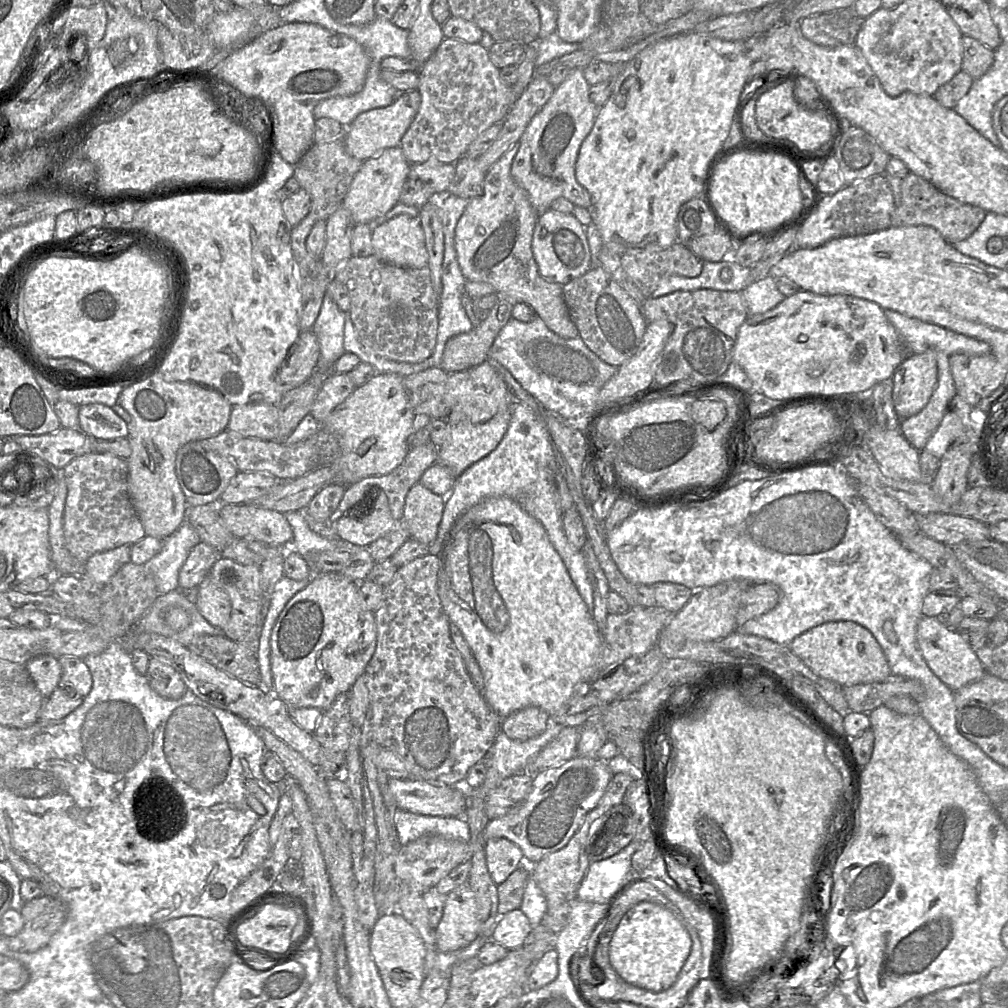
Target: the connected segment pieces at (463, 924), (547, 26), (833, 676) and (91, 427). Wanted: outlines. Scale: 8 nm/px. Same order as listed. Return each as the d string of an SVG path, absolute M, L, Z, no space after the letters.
M468 882L447 894L441 920L434 930L436 948L443 953L466 947L480 936L478 905Z
M534 1L540 16L540 32L535 66L539 67L555 58L571 54L580 48L579 43L564 42L557 34L557 12L543 1Z
M829 621L817 625L795 637L789 647L817 675L841 686L880 682L891 675L880 644L868 629L853 621Z
M99 403L79 406L79 427L86 435L104 440L127 438L127 424L108 407Z

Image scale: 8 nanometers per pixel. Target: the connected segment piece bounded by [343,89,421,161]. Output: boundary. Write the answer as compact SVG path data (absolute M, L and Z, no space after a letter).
M418 89L407 90L389 106L377 107L356 116L353 122L344 128L343 143L346 151L353 157L365 161L384 149L400 145L404 133L416 116L421 103Z

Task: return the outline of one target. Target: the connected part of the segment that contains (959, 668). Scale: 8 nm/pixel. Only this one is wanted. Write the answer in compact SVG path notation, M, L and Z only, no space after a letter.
M922 616L917 632L921 654L932 672L951 690L980 680L986 671L966 636L947 627L939 617Z

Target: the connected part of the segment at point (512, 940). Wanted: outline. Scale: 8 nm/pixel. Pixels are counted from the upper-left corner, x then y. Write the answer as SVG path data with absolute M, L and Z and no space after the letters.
M515 909L502 916L495 923L491 940L499 943L508 951L520 948L532 931L532 926L520 909Z

